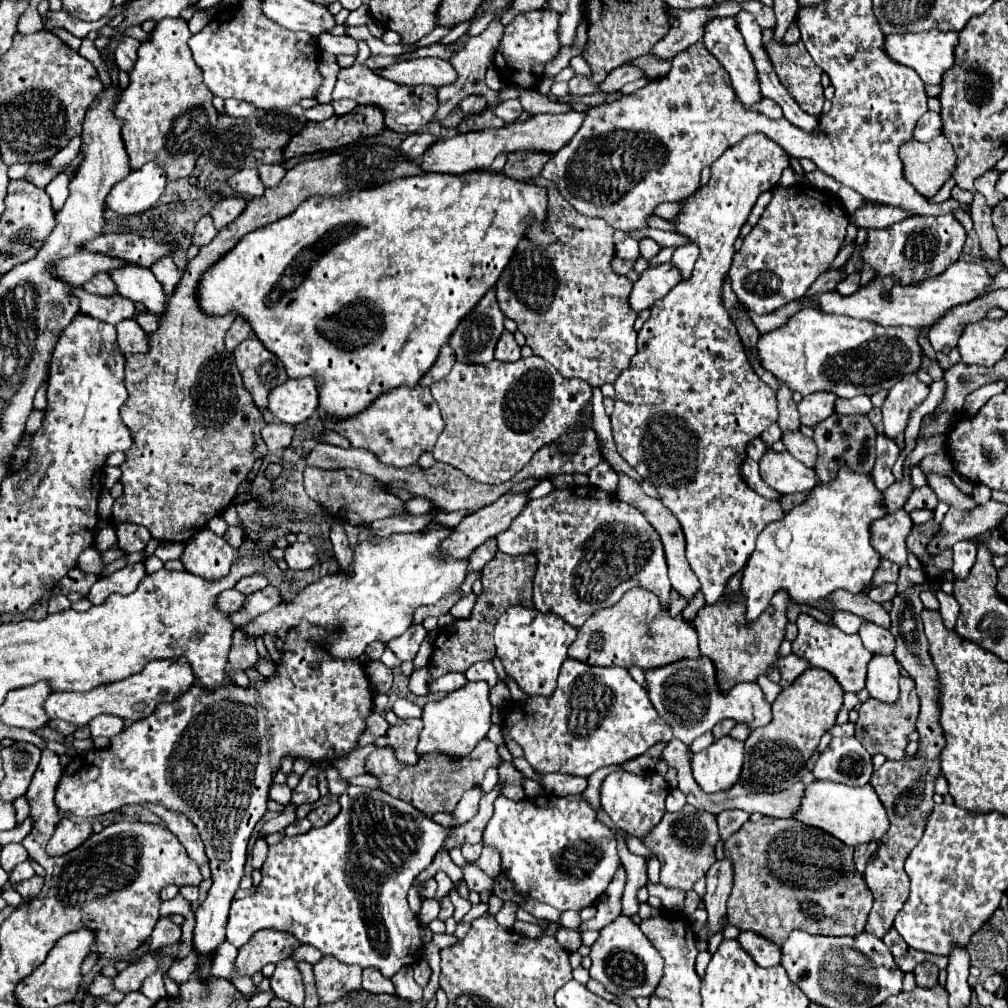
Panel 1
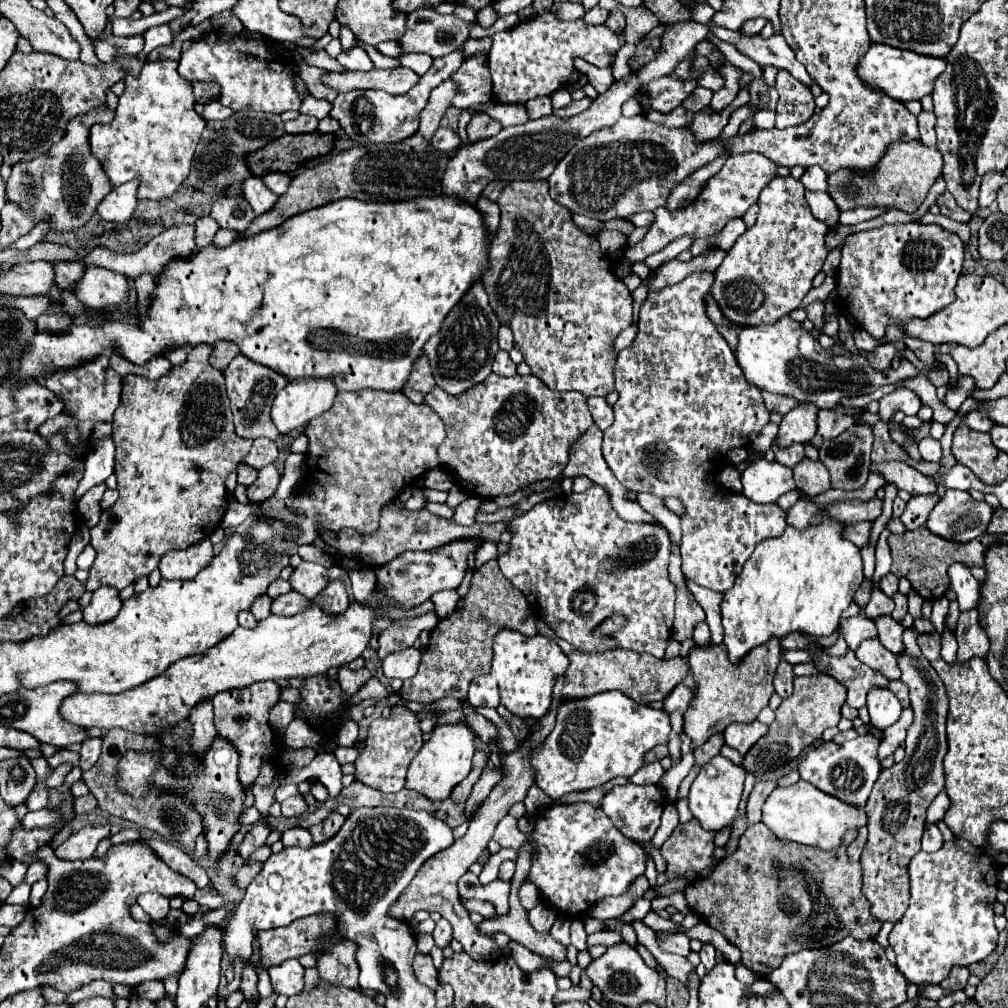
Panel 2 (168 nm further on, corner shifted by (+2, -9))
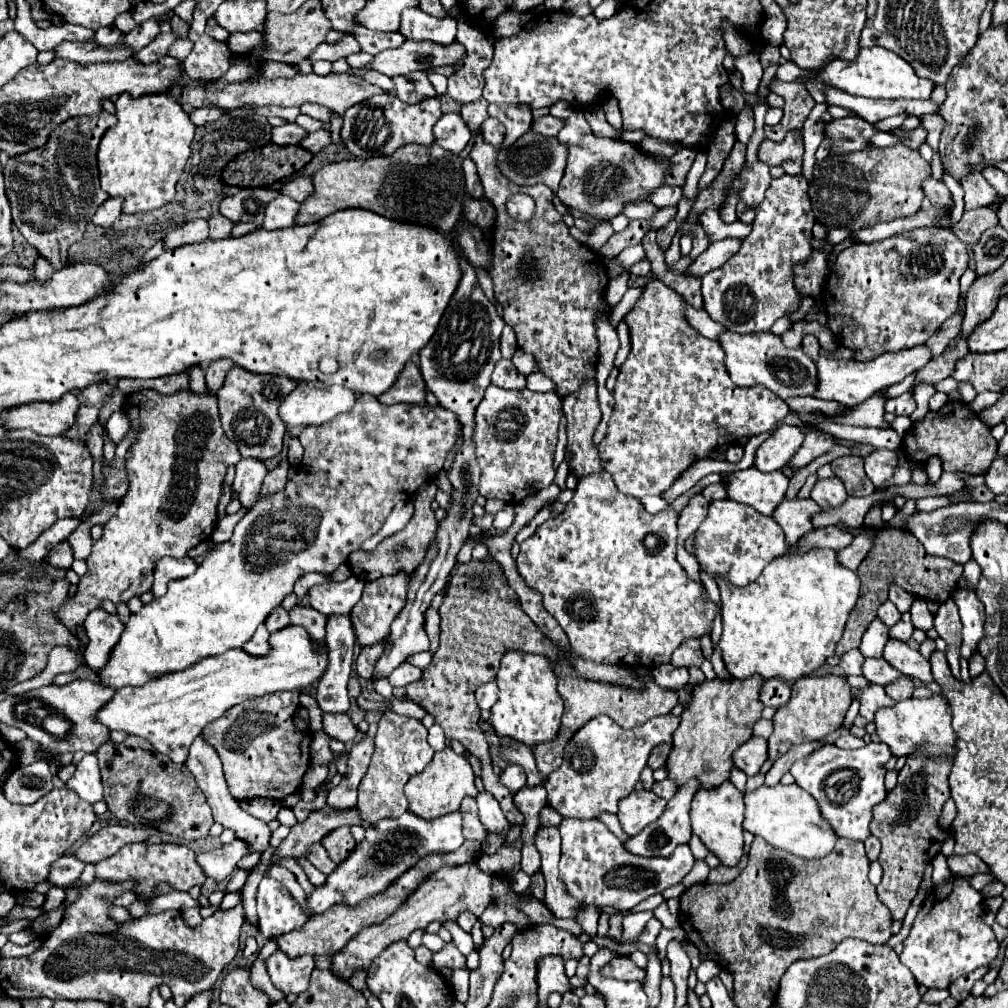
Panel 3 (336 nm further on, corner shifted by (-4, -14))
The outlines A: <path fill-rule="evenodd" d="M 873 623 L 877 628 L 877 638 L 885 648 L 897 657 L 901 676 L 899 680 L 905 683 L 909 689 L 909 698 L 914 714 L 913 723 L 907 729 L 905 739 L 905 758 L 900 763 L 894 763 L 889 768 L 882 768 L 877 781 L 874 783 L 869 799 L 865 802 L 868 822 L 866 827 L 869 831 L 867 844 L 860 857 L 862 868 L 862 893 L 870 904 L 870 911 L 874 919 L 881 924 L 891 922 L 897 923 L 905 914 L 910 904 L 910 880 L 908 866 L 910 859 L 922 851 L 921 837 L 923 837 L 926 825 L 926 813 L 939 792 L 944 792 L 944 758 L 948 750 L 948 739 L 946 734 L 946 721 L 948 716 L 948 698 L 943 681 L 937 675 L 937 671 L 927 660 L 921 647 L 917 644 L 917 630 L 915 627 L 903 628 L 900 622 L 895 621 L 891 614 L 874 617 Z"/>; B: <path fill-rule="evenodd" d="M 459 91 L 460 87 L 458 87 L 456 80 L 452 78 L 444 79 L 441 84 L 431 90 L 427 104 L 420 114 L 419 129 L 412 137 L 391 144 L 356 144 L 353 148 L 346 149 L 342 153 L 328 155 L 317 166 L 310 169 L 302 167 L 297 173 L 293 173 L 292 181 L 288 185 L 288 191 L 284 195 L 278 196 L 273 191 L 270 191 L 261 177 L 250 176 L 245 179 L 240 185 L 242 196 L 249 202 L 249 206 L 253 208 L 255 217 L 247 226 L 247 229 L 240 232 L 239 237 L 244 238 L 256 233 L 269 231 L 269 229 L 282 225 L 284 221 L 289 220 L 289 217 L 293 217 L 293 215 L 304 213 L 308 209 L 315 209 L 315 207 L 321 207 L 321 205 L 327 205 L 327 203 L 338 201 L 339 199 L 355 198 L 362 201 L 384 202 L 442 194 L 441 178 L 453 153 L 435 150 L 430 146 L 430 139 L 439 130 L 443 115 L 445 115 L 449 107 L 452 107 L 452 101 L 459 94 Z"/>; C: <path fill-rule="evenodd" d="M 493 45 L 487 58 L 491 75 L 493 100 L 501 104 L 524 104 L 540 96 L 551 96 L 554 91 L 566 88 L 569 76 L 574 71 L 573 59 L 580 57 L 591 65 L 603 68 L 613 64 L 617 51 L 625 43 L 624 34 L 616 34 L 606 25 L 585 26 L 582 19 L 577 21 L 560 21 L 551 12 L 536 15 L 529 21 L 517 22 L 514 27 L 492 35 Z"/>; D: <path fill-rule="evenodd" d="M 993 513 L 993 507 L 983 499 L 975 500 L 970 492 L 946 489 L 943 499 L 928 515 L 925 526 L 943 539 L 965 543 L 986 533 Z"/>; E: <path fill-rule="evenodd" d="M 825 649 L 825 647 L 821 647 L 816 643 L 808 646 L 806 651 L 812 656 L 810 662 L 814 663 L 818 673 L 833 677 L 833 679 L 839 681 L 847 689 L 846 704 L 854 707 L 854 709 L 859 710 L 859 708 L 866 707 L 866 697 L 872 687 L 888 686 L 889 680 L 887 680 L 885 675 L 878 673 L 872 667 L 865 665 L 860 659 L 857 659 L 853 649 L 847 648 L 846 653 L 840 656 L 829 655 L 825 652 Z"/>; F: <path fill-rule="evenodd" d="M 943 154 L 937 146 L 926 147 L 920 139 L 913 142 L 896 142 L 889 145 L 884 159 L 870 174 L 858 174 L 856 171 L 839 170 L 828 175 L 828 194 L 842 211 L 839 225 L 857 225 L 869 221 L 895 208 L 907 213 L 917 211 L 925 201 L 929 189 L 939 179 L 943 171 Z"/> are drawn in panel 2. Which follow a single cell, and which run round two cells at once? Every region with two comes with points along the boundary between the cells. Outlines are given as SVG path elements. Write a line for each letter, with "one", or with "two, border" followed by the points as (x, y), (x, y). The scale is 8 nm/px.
A: two, border (904, 629), (901, 632), (903, 647), (896, 656)
B: two, border (278, 196), (268, 210), (255, 216)
C: one
D: one
E: one
F: two, border (889, 208), (877, 205), (854, 206), (842, 212)

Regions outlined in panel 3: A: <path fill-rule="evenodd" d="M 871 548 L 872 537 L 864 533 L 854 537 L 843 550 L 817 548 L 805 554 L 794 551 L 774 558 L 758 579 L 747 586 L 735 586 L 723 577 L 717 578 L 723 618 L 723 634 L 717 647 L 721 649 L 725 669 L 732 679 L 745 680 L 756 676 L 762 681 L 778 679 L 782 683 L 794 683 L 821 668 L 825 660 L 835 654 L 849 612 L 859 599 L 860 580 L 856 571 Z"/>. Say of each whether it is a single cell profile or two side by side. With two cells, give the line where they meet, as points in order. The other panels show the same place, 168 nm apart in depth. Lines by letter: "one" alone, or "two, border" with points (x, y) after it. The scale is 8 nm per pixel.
A: two, border (836, 551), (835, 561), (855, 571)

